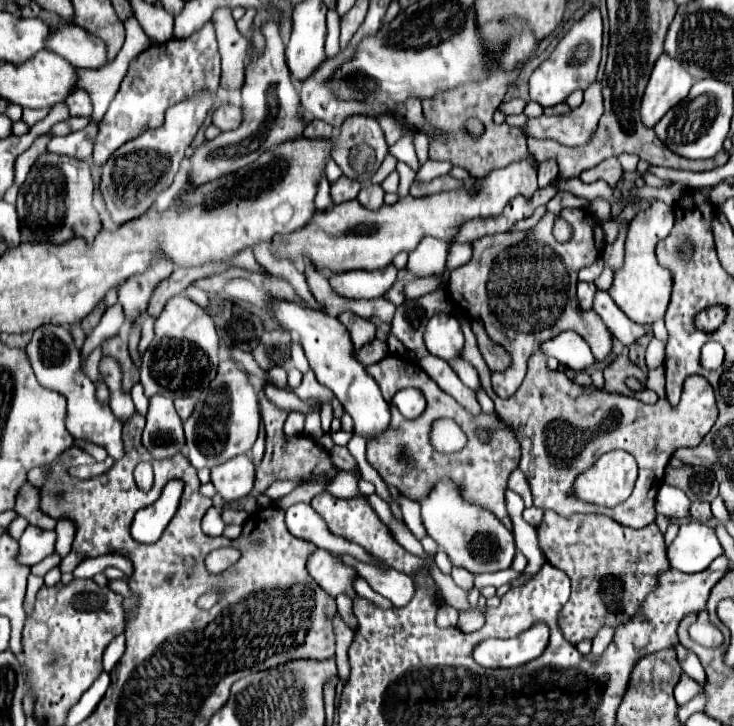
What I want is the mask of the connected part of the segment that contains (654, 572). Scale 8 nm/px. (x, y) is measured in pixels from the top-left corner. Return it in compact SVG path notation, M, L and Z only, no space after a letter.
M545 512L537 534L547 562L571 578L571 598L559 614L561 632L571 644L593 640L601 626L613 628L615 616L635 616L645 596L657 588L659 572L669 570L667 548L657 524L631 530L603 514L563 518L557 512Z

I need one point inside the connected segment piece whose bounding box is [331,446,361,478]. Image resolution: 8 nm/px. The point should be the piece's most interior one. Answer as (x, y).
(343, 460)

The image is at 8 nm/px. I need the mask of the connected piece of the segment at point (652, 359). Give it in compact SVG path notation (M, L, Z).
M651 338L649 346L647 346L647 368L655 368L659 364L663 364L663 358L665 358L665 344L657 338Z

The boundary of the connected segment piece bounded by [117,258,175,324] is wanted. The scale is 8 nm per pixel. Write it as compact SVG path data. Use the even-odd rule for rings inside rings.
M157 260L157 264L153 268L149 268L147 272L129 278L117 292L119 296L119 304L123 306L125 312L125 320L129 324L137 322L149 308L149 300L153 294L153 288L157 288L157 284L165 278L171 276L171 272L175 270L175 266L169 260Z

